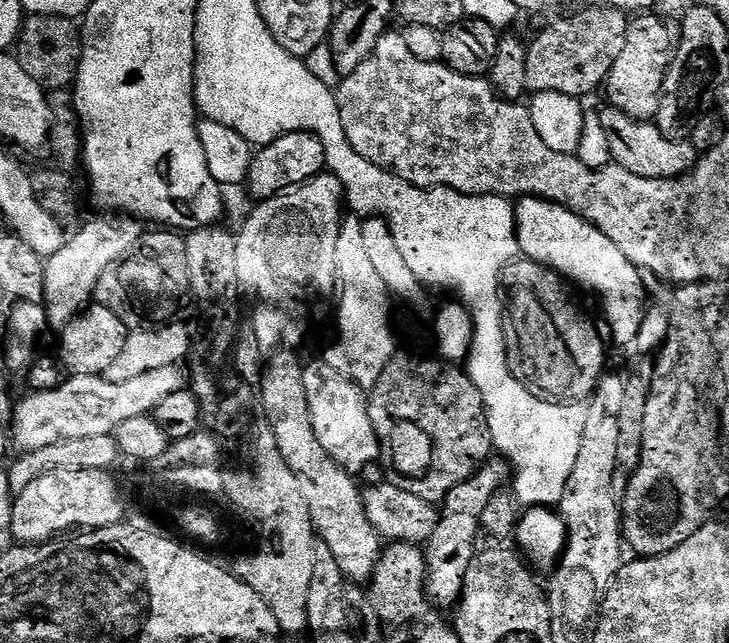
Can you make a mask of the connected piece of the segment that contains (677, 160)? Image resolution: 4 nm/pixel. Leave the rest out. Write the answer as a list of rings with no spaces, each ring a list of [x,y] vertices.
[[[611,106],[604,108],[600,114],[600,122],[604,128],[602,135],[607,140],[608,156],[615,167],[622,168],[640,178],[671,180],[683,176],[692,165],[695,165],[698,150],[693,147],[691,141],[674,142],[653,123],[633,121],[628,115],[622,114]]]

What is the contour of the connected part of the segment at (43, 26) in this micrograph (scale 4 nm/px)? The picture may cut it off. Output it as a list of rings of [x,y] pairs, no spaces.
[[[29,15],[20,26],[20,35],[16,37],[14,55],[17,62],[45,90],[58,88],[71,89],[80,65],[81,29],[76,28],[67,16]]]

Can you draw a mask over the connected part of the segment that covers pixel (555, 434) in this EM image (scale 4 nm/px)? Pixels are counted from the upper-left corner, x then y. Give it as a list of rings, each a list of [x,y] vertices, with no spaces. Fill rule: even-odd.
[[[472,308],[470,315],[474,331],[466,357],[466,376],[482,394],[493,449],[508,461],[514,473],[511,491],[515,499],[528,508],[559,505],[566,480],[574,462],[578,462],[578,446],[582,446],[582,426],[586,422],[585,405],[580,402],[550,404],[534,398],[534,394],[510,374],[501,317],[488,308]]]

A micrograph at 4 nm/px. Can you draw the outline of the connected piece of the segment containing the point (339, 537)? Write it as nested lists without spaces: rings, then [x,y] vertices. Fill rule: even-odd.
[[[280,350],[263,369],[260,377],[260,404],[264,408],[264,416],[272,428],[274,438],[278,442],[278,450],[282,450],[282,458],[286,458],[286,466],[294,470],[294,478],[298,478],[298,486],[302,486],[302,494],[306,498],[306,506],[310,506],[312,526],[316,535],[334,554],[334,562],[342,570],[342,574],[352,582],[364,582],[376,569],[376,563],[382,551],[382,538],[370,526],[370,518],[366,518],[362,488],[348,472],[326,450],[322,450],[322,442],[318,442],[318,434],[314,434],[314,426],[310,422],[310,406],[306,402],[306,382],[304,381],[304,364],[292,350]]]

